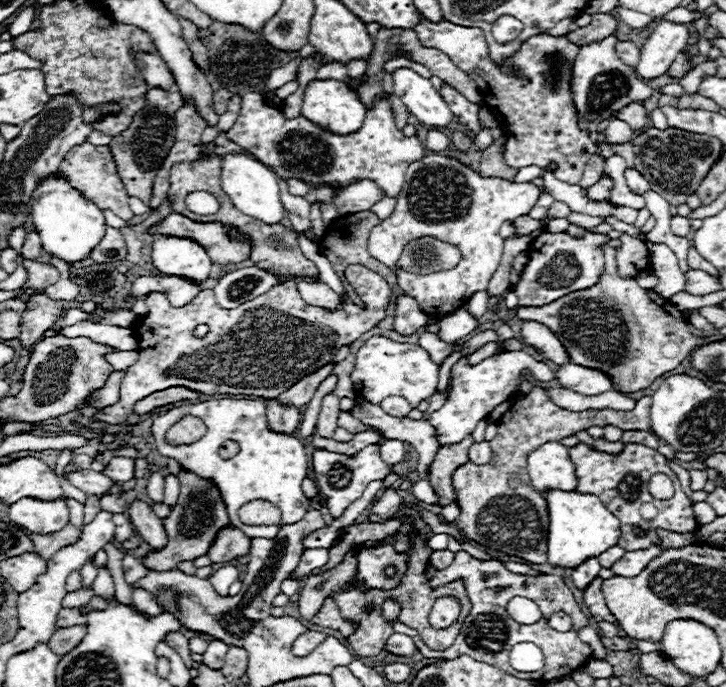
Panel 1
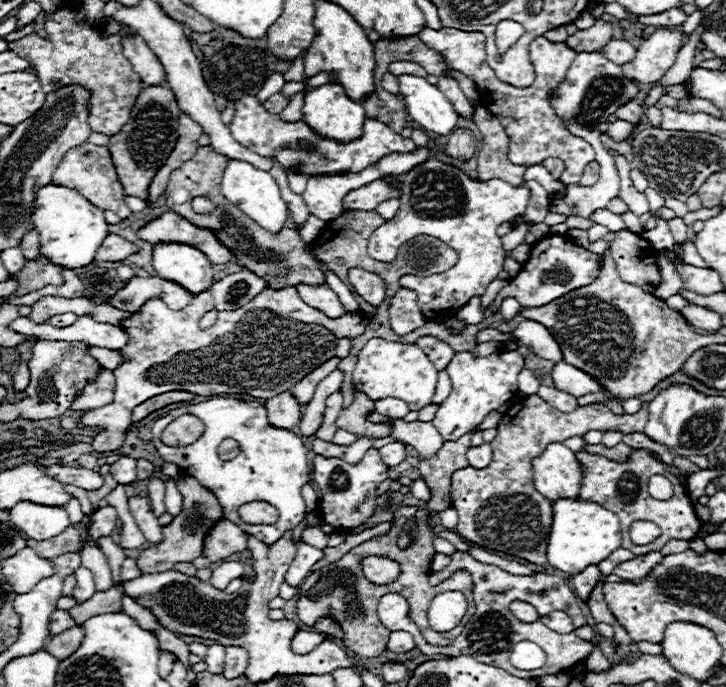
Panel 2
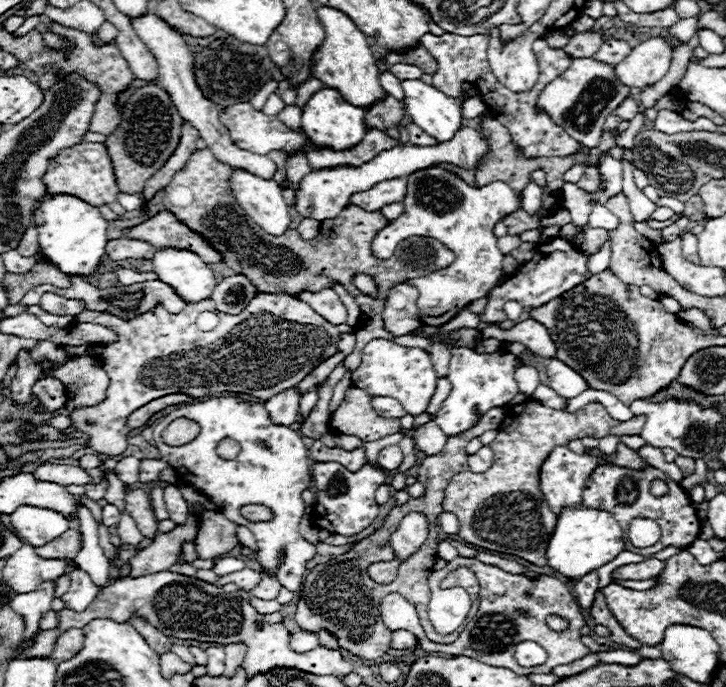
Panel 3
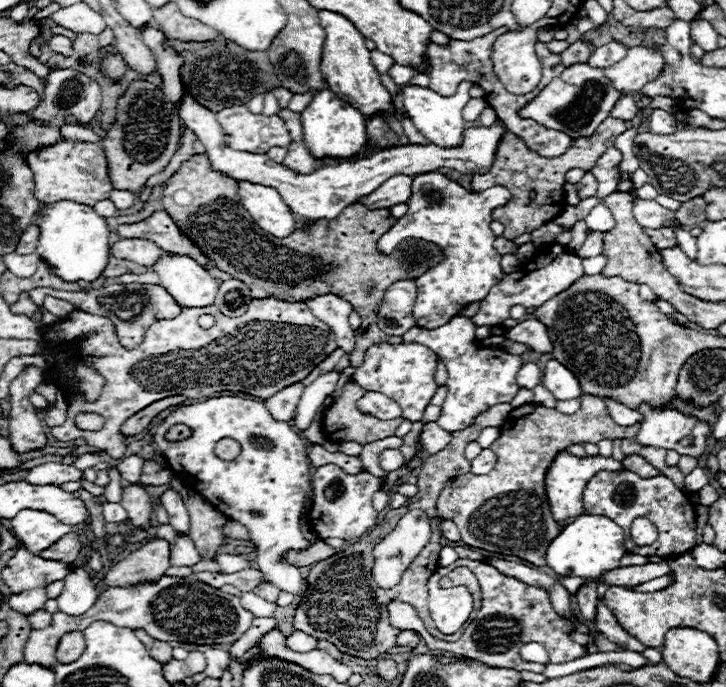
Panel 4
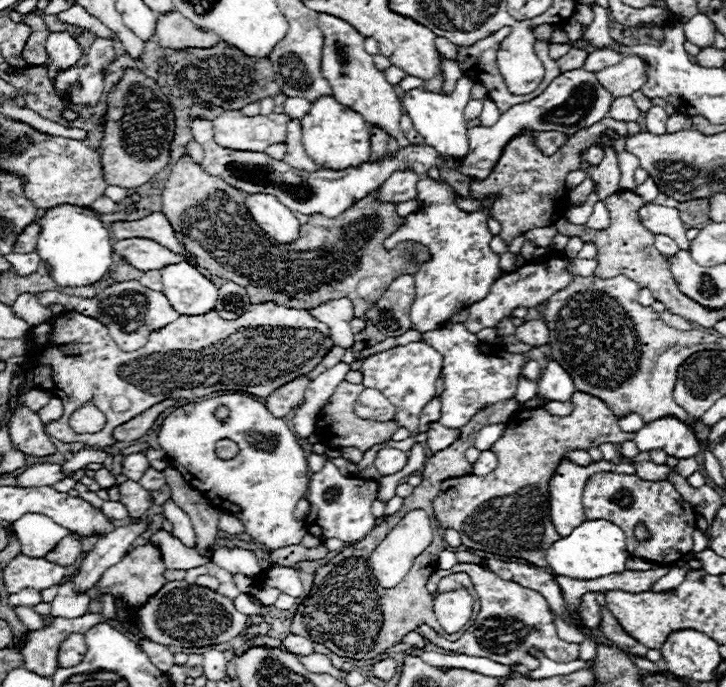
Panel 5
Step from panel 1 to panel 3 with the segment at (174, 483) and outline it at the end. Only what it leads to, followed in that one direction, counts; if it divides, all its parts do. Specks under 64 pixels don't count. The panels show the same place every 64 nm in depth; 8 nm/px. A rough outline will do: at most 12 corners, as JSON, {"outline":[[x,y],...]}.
{"outline":[[176,484],[164,488],[164,502],[174,524],[186,524],[188,504]]}

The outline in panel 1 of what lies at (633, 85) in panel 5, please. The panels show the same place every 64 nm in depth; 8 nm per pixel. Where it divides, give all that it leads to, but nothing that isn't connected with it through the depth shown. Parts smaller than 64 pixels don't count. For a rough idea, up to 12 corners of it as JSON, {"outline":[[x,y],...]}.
{"outline":[[656,24],[634,66],[642,80],[662,76],[686,48],[688,24]]}

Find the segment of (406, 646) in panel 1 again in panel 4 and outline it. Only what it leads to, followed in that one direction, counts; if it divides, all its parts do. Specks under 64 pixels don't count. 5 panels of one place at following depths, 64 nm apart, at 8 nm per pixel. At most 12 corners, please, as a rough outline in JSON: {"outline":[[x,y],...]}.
{"outline":[[404,630],[396,638],[398,646],[418,646],[420,636]]}

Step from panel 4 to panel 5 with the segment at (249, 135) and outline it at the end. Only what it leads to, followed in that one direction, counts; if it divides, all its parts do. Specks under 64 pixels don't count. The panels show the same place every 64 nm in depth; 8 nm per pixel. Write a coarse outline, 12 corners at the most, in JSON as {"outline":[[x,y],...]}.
{"outline":[[230,110],[214,122],[214,142],[264,152],[286,140],[286,116],[246,118]]}

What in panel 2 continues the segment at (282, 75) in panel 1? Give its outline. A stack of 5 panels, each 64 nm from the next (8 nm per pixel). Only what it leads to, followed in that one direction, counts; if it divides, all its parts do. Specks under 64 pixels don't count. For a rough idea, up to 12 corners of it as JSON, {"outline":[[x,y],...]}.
{"outline":[[272,74],[256,94],[264,104],[272,94],[282,90],[282,74]]}

